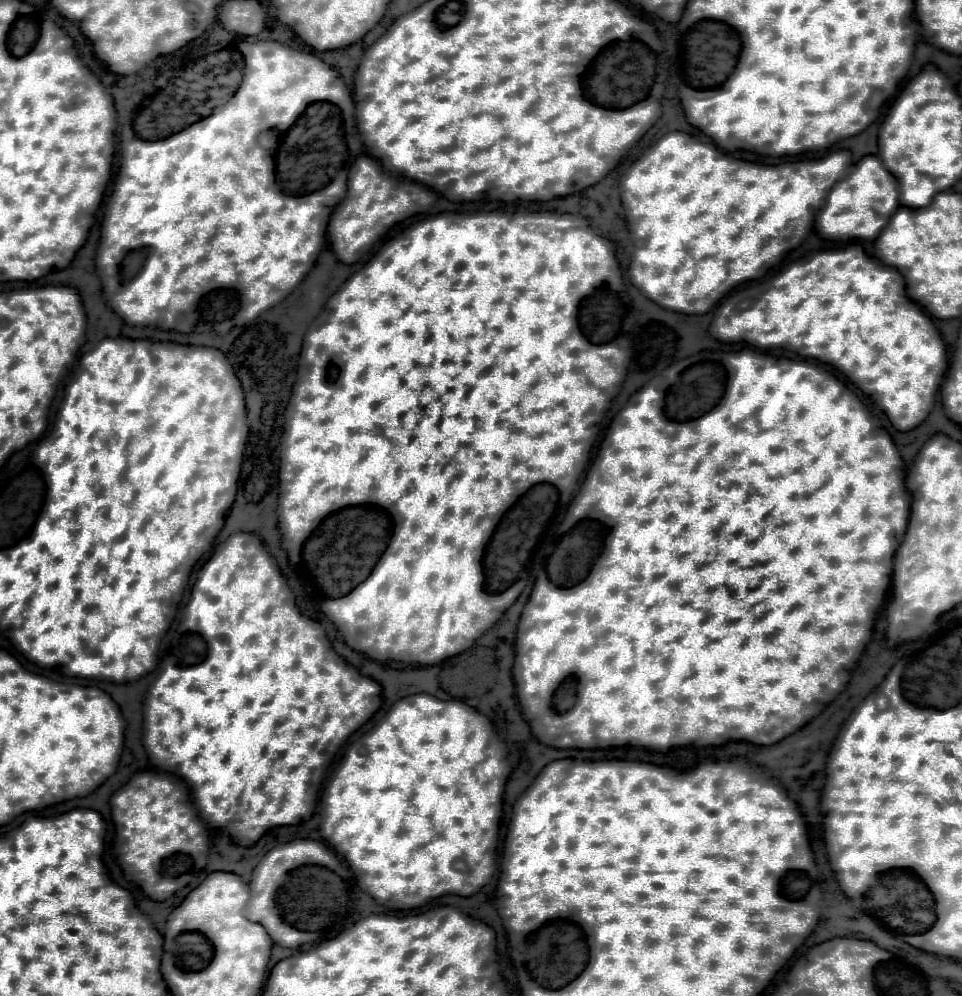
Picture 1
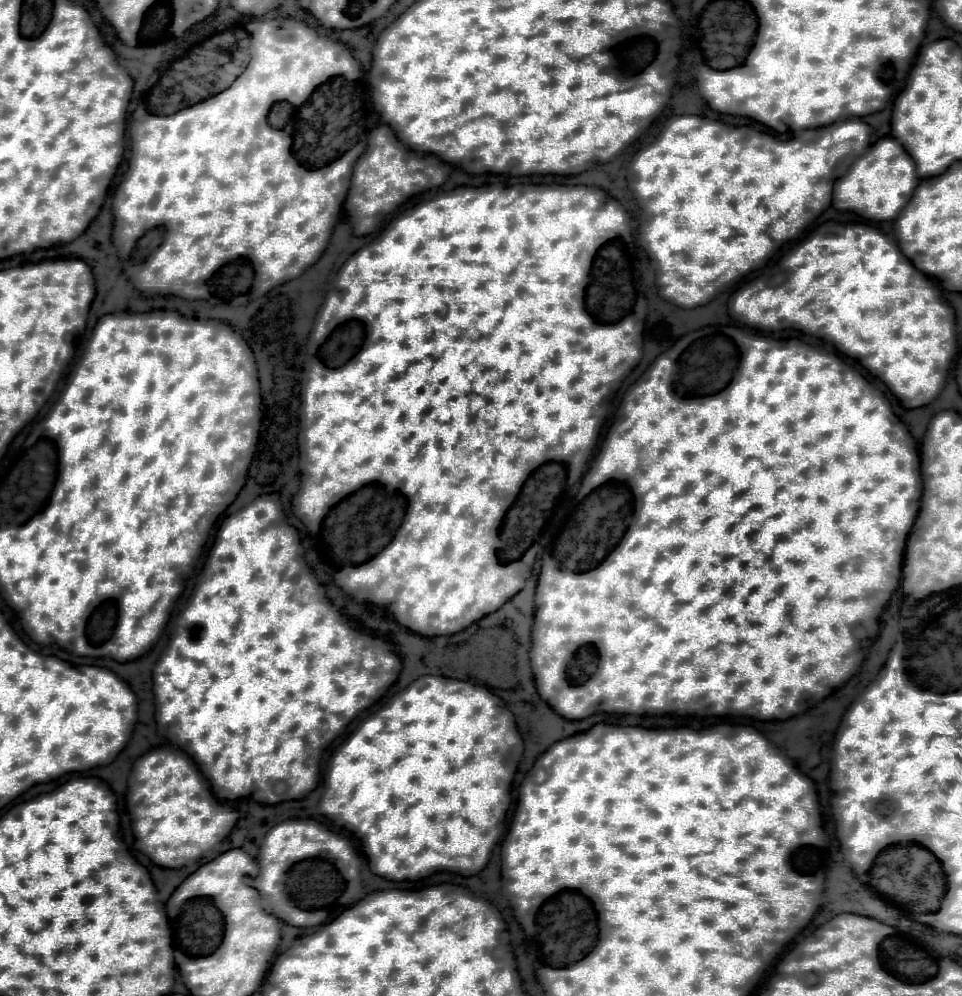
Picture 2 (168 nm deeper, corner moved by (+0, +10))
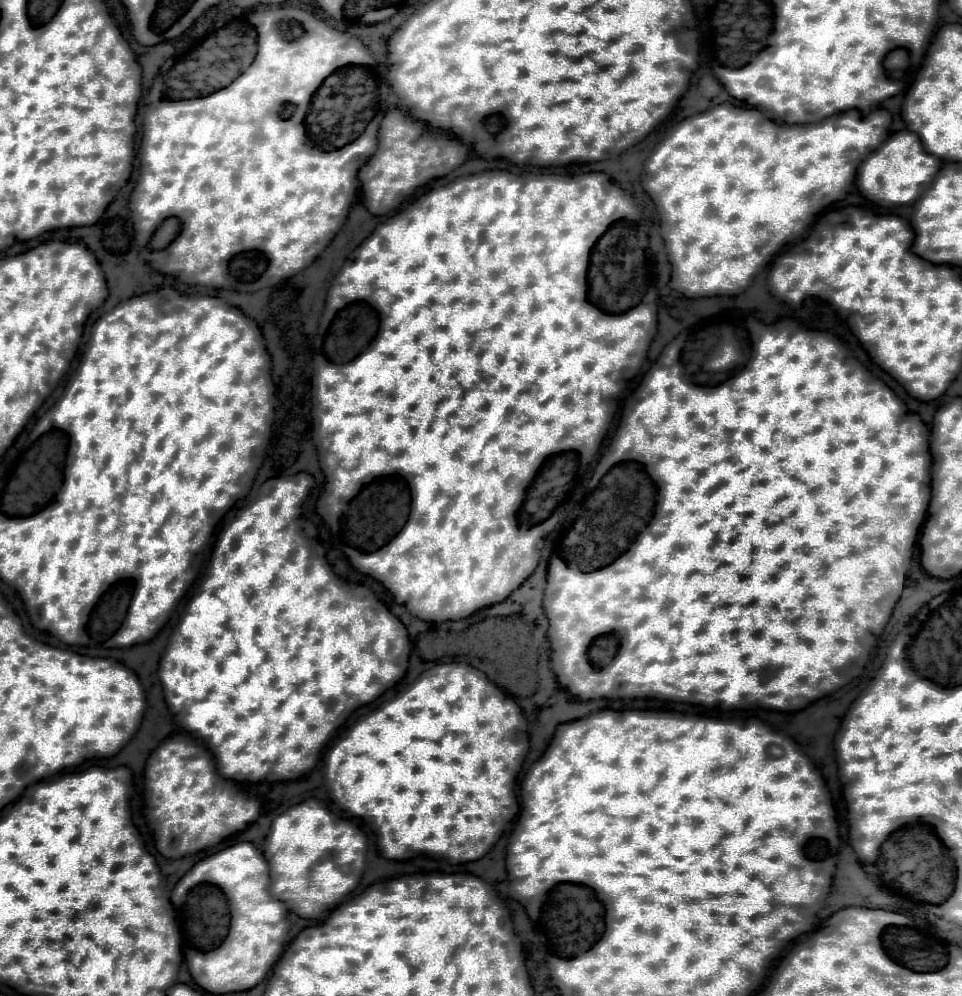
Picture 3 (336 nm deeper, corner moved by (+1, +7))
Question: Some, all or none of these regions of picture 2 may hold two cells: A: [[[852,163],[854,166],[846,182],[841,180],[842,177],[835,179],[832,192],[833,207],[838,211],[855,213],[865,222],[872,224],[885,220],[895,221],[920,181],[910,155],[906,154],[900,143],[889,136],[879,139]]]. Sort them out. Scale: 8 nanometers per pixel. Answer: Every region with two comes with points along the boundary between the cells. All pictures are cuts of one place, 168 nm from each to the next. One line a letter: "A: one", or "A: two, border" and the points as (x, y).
A: one

